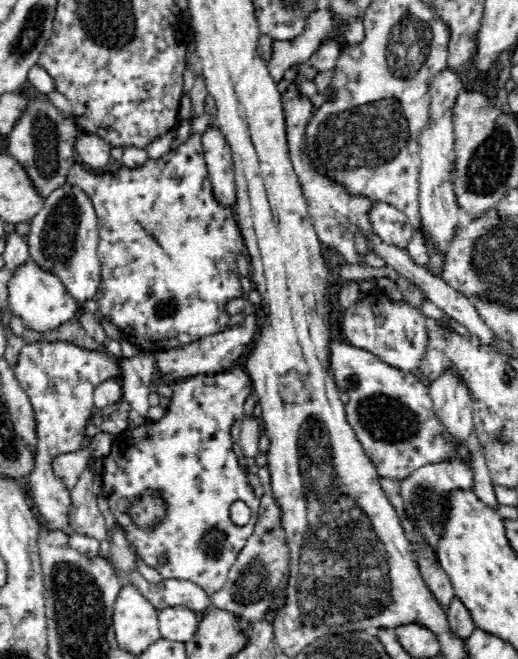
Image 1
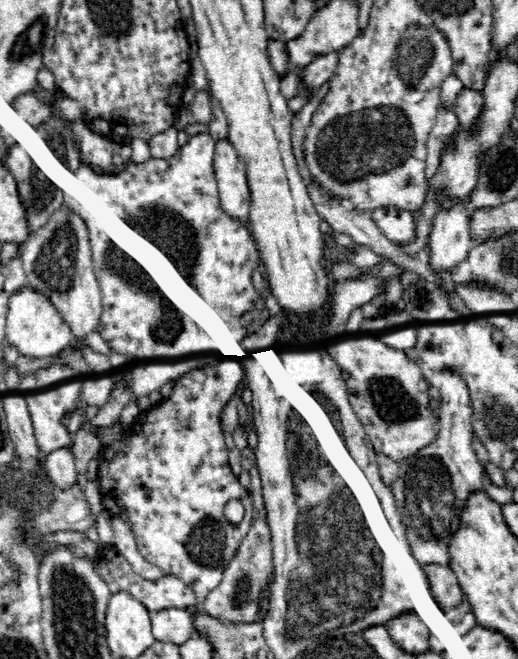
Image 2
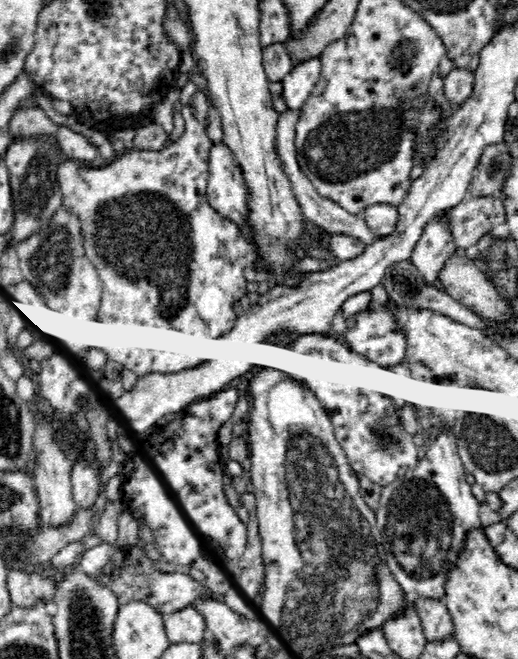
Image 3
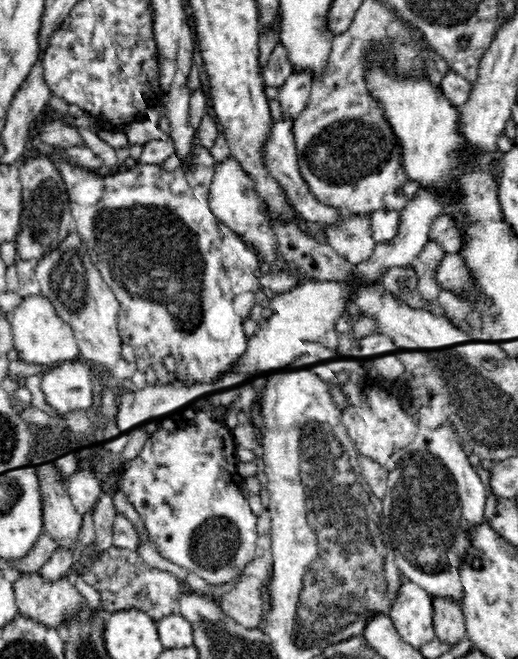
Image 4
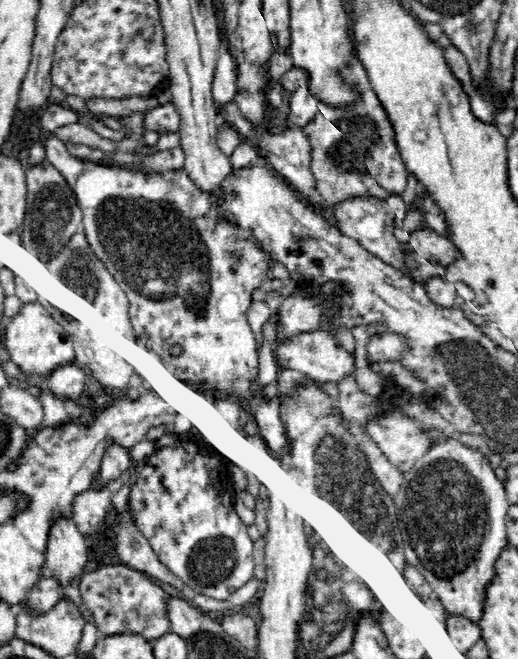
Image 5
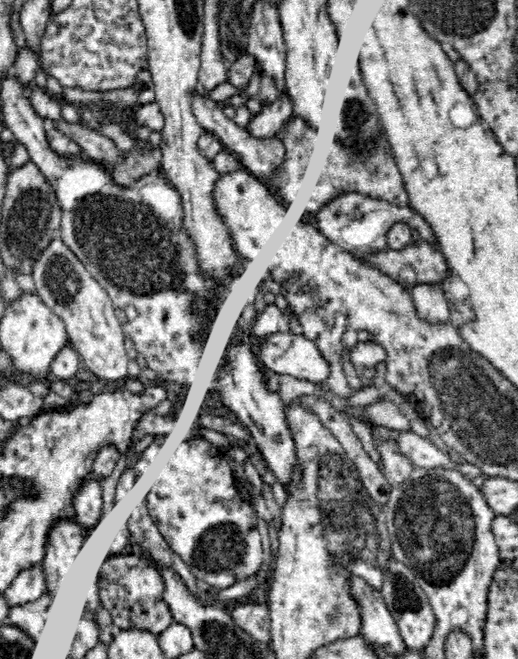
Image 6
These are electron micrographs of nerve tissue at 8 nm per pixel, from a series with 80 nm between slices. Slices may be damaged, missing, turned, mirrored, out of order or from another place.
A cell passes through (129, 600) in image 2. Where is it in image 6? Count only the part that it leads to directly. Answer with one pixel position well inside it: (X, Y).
(136, 653)

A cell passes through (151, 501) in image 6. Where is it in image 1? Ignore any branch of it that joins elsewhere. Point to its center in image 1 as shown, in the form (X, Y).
(189, 454)

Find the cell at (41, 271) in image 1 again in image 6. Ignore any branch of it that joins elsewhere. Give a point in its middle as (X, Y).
(32, 334)

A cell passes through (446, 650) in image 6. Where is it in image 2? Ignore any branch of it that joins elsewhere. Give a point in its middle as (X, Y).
(445, 585)

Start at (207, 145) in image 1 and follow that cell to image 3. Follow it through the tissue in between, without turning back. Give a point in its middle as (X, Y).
(226, 188)

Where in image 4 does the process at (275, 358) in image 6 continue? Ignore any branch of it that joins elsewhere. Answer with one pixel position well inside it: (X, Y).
(373, 418)

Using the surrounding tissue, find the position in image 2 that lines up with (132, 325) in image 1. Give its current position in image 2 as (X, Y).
(129, 346)

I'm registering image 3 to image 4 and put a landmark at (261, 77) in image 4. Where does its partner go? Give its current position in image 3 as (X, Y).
(260, 76)

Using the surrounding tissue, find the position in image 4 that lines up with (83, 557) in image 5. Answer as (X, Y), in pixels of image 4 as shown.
(86, 542)

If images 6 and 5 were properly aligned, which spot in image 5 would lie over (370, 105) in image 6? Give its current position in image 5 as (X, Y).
(364, 85)

